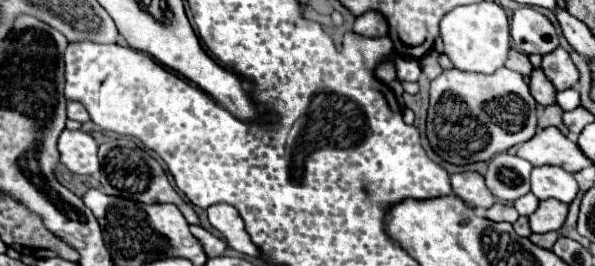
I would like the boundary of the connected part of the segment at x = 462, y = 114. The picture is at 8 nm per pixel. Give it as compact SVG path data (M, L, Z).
M507 67L491 75L447 69L430 82L427 137L443 161L455 165L487 161L535 135L535 107L525 79Z

